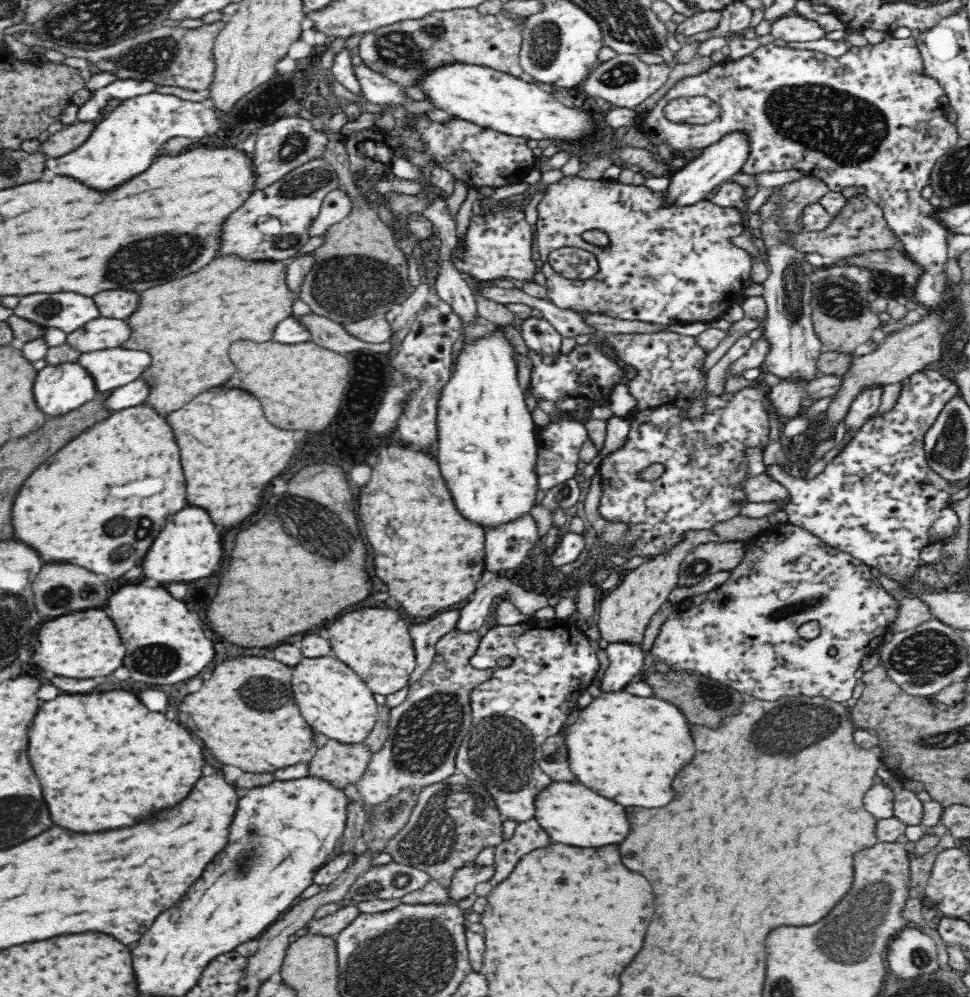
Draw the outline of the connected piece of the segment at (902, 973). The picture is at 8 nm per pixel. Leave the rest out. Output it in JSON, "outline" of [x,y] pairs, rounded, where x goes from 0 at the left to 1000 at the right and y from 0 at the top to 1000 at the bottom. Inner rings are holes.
{"outline":[[[937,928],[932,931],[914,951],[915,967],[928,981],[944,981],[967,973],[965,947],[947,931]]]}

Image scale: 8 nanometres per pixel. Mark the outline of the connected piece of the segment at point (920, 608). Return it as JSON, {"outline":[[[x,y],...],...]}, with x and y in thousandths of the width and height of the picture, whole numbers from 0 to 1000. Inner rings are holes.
{"outline":[[[926,590],[923,596],[929,609],[927,610],[927,617],[921,624],[921,634],[942,630],[942,628],[963,620],[959,609],[951,601],[937,600],[936,595],[936,592]]]}

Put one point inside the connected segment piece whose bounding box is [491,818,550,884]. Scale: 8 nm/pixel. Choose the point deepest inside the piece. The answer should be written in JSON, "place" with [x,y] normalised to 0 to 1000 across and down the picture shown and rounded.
{"place":[544,838]}

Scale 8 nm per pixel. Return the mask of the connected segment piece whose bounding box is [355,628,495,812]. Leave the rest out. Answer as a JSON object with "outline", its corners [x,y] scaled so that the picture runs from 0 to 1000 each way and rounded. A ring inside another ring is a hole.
{"outline":[[[468,630],[458,636],[449,645],[443,670],[424,687],[416,703],[403,710],[400,740],[366,784],[378,814],[381,808],[400,802],[414,790],[434,791],[468,776],[469,758],[488,725],[485,695],[510,671],[493,672],[484,664],[496,640],[493,632],[476,634]]]}

